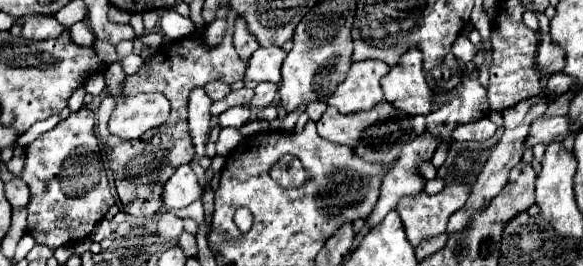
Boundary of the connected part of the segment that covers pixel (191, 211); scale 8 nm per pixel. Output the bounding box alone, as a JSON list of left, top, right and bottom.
[164,197,204,224]

